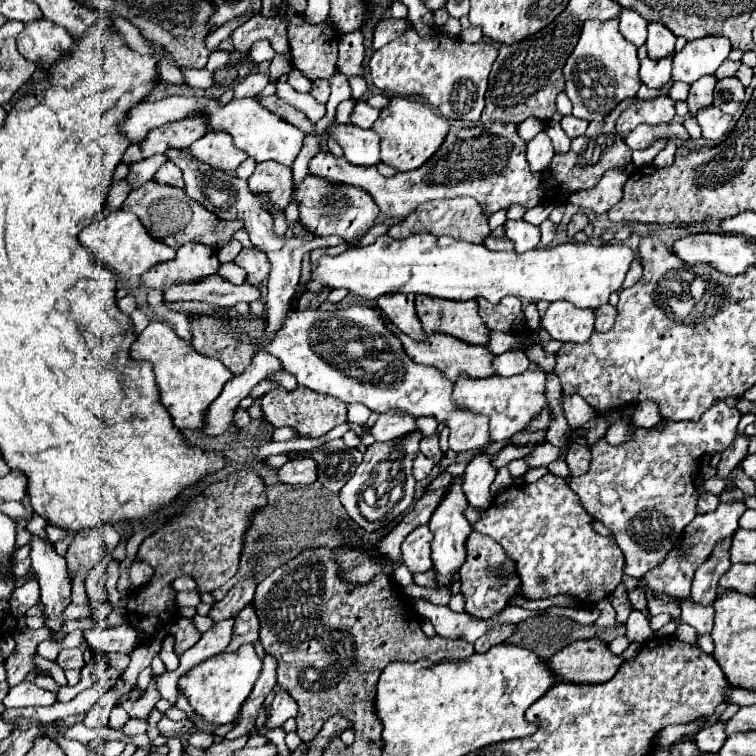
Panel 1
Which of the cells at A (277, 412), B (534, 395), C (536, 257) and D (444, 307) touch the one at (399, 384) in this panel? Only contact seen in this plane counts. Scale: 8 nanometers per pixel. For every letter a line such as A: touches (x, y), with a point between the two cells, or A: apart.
A: touches (322, 393)
B: touches (471, 411)
C: touches (366, 301)
D: apart

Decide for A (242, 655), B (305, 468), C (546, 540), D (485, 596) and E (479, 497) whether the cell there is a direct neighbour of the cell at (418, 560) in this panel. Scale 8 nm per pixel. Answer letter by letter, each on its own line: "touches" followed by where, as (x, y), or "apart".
A: apart
B: apart
C: apart
D: apart
E: apart

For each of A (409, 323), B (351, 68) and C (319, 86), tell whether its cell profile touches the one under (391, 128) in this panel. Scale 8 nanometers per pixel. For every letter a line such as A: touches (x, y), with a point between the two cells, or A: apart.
A: apart
B: apart
C: apart

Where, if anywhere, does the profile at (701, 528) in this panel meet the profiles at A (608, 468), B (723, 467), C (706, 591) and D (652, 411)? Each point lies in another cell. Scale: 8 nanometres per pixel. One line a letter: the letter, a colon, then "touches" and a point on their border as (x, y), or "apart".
A: touches (671, 547)
B: apart
C: touches (704, 562)
D: apart

